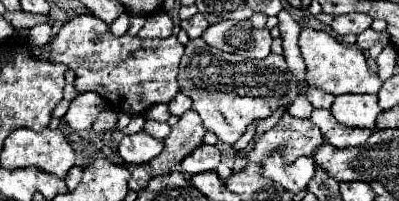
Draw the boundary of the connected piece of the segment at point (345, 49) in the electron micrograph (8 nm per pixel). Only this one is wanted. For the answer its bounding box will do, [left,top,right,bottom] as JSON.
[299,28,383,96]

